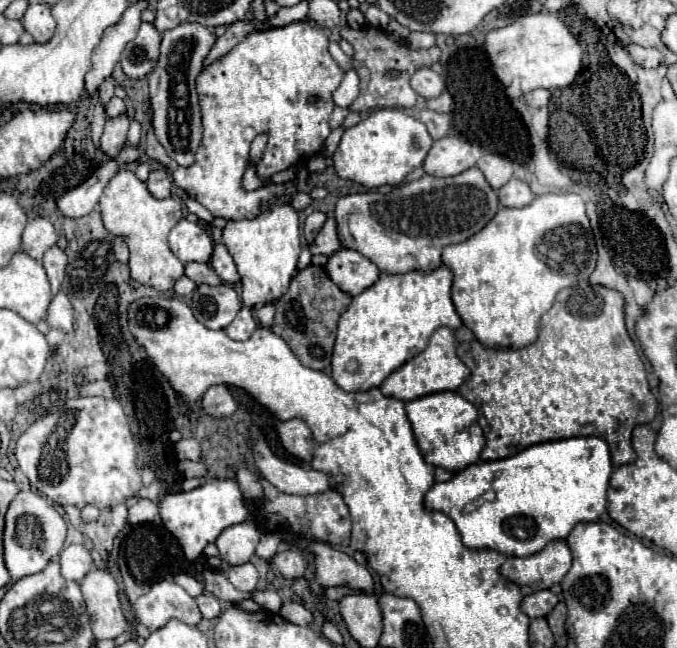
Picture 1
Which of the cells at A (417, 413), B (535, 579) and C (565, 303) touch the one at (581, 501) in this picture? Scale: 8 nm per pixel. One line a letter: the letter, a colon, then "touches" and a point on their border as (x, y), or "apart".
A: touches (457, 472)
B: touches (536, 552)
C: touches (557, 439)

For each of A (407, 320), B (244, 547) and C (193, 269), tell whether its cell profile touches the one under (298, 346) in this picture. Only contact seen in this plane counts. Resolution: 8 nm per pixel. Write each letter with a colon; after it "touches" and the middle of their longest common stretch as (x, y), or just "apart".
A: touches (336, 333)
B: apart
C: apart

